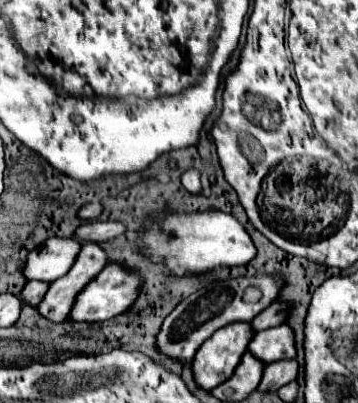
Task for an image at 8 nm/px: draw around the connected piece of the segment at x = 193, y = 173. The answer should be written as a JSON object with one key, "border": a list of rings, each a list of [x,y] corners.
{"border":[[[187,169],[187,171],[183,171],[183,175],[181,175],[181,183],[183,183],[183,187],[187,189],[187,191],[191,191],[191,193],[199,193],[199,189],[201,189],[201,183],[199,183],[199,171],[197,169]]]}

